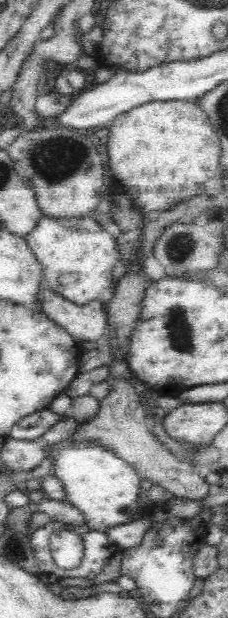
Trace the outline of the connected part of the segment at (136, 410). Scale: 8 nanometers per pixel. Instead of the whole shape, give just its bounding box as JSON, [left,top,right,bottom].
[69,376,210,501]

